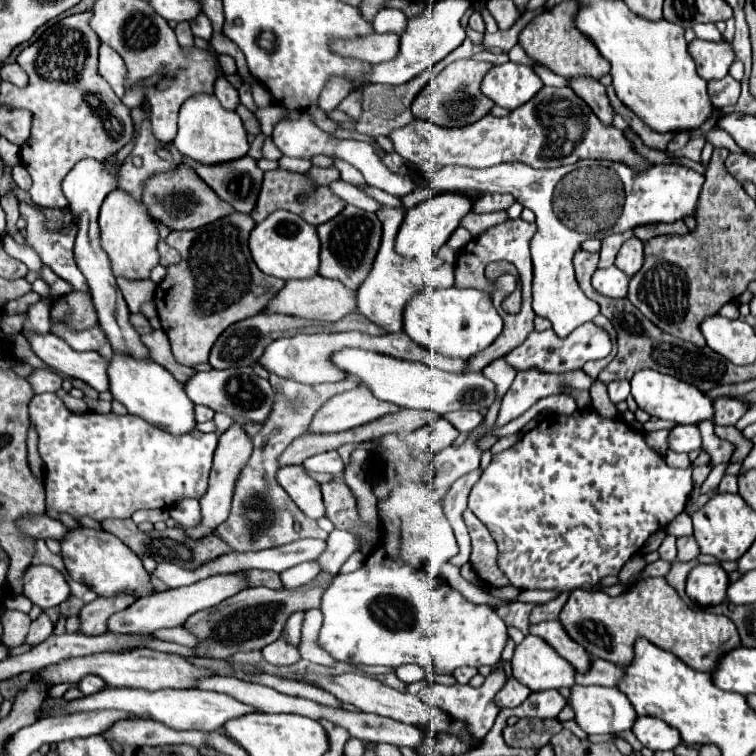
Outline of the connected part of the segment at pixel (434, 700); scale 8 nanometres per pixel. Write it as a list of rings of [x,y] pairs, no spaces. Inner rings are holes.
[[[499,670],[499,672],[493,672],[493,674],[485,680],[485,684],[479,686],[479,688],[473,688],[473,686],[469,686],[469,684],[467,684],[467,686],[461,686],[461,684],[455,684],[455,686],[427,684],[427,686],[419,692],[419,698],[421,698],[423,702],[427,702],[429,706],[435,706],[435,708],[445,710],[451,718],[465,720],[467,726],[469,726],[469,732],[471,732],[475,738],[483,738],[483,736],[491,730],[491,726],[493,726],[493,722],[495,722],[495,718],[497,718],[499,706],[495,704],[493,696],[495,696],[495,692],[499,692],[499,688],[503,686],[503,682],[505,682],[505,672]]]

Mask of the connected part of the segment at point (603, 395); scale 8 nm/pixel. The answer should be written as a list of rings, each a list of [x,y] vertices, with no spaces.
[[[597,382],[595,390],[589,390],[589,394],[591,394],[591,400],[593,400],[595,412],[599,412],[605,418],[621,418],[619,410],[615,408],[615,404],[607,396],[607,386],[603,382]]]

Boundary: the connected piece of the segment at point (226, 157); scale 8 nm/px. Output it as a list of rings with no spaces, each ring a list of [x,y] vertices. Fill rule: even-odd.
[[[195,94],[189,100],[183,102],[179,110],[179,132],[173,140],[175,148],[201,162],[201,164],[217,164],[217,162],[229,162],[235,158],[241,158],[249,150],[247,132],[243,128],[243,122],[235,110],[227,110],[221,106],[215,94]]]

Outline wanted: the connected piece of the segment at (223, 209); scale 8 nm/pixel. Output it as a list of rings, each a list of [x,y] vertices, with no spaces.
[[[185,164],[173,168],[167,174],[151,178],[143,190],[143,202],[147,204],[149,214],[161,224],[169,226],[171,230],[195,230],[235,212],[231,204],[219,200],[219,196],[215,196],[215,192],[207,184],[203,184],[203,180],[195,174],[195,170],[191,170],[191,166]]]

